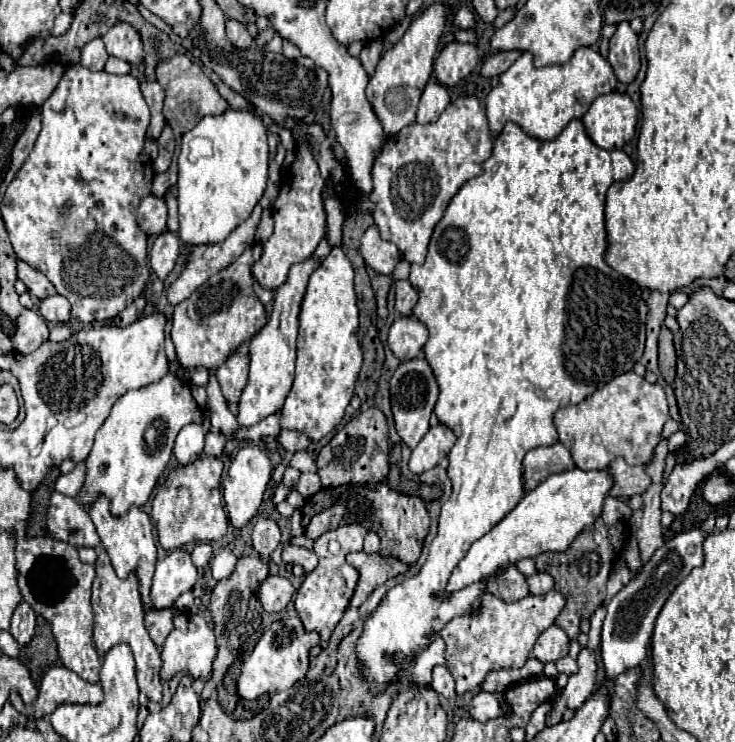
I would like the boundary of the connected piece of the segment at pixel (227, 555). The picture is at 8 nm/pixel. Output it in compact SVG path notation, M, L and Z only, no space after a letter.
M221 549L215 553L213 561L211 561L211 571L213 571L213 577L217 581L221 579L227 579L231 575L231 571L235 569L235 563L237 563L237 557L229 551L229 549Z

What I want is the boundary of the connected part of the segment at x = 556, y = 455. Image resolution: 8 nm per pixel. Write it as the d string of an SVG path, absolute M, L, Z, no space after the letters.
M555 443L549 447L537 447L529 451L523 459L523 489L531 491L543 483L549 475L573 469L571 453L565 445Z

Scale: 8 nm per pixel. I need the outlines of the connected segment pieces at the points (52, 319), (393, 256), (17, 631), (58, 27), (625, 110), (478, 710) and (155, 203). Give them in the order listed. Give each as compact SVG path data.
M63 295L43 299L39 311L47 323L67 323L71 319L71 305Z
M371 225L365 231L359 251L361 251L365 263L371 265L377 273L383 273L383 275L391 275L395 265L401 261L399 249L393 243L381 239L379 229L375 225Z
M21 603L11 619L9 633L15 637L19 645L27 645L35 633L35 613L27 603Z
M59 13L57 19L55 19L55 25L53 25L53 35L63 35L73 23L73 15L71 13Z
M613 91L597 97L581 121L595 145L621 149L635 135L637 107L627 95Z
M481 691L473 697L473 701L469 705L469 713L477 721L489 721L489 719L497 719L501 715L501 705L493 693Z
M155 195L145 197L139 205L139 211L137 211L139 229L145 231L147 235L159 235L165 231L165 221L167 221L165 201Z

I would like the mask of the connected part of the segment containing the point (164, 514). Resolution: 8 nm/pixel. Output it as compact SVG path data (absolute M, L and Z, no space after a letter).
M201 455L197 461L177 467L169 473L167 483L159 487L153 499L151 517L155 521L159 543L163 549L177 549L187 543L211 543L219 541L229 527L229 519L219 493L223 463L217 457Z

